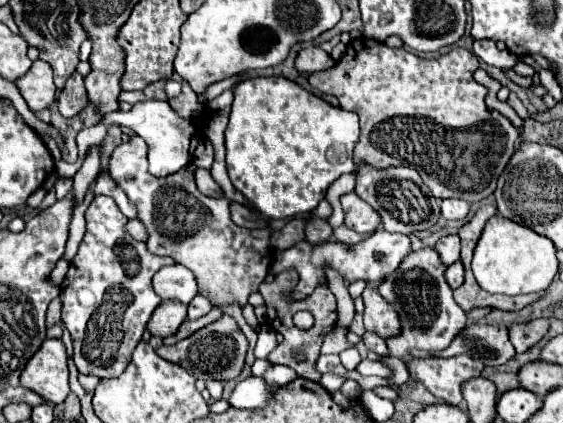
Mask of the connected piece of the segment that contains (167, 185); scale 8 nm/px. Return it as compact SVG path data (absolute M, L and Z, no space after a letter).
M212 114L204 130L206 138L214 146L214 180L222 188L224 198L208 198L198 192L194 176L188 168L168 178L154 178L146 170L146 142L130 134L128 142L122 142L110 160L110 174L114 182L128 194L132 204L138 208L138 218L148 228L148 250L152 254L162 254L174 258L178 264L190 268L198 280L200 294L212 300L212 304L246 304L250 292L266 278L266 266L272 264L270 248L270 228L248 230L240 228L230 220L230 196L242 196L230 182L224 162L224 130L228 126L226 114Z

